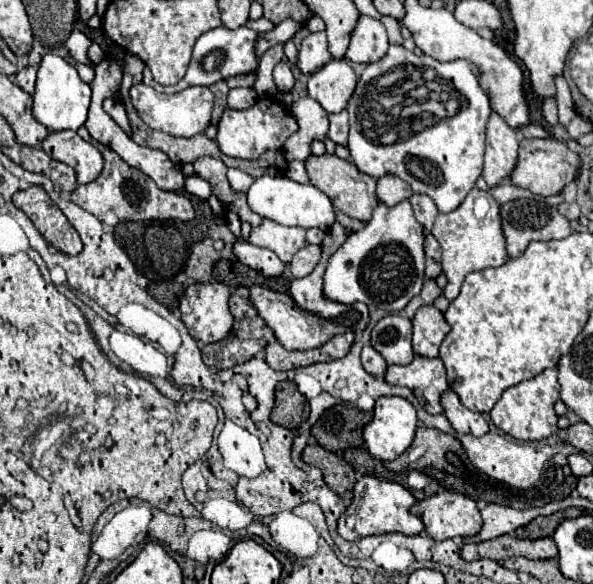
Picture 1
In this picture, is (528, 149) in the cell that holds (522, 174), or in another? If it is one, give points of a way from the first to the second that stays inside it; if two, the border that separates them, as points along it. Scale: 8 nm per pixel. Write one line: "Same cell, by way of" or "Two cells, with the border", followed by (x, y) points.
Same cell, by way of (528, 166), (526, 154)

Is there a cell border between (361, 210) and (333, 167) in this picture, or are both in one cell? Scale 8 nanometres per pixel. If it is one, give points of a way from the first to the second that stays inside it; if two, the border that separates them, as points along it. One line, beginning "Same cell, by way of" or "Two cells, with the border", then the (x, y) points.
Same cell, by way of (348, 189)

